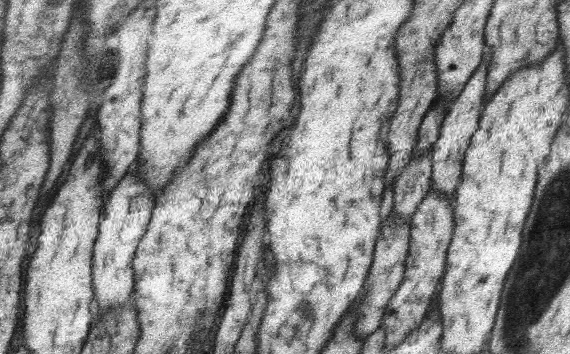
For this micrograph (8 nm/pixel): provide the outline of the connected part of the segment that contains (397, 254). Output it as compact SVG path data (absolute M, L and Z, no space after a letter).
M393 211L383 222L382 237L375 248L374 264L371 265L371 277L367 279L367 293L363 293L363 297L359 297L361 303L355 311L357 321L355 321L354 329L359 333L359 338L365 338L382 327L382 317L386 313L386 308L405 279L406 259L410 249L410 231L410 219L409 222L400 220L396 218Z

